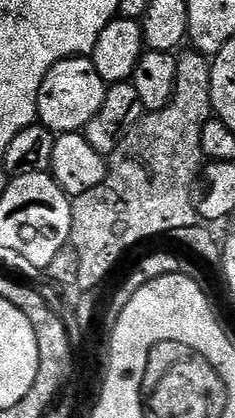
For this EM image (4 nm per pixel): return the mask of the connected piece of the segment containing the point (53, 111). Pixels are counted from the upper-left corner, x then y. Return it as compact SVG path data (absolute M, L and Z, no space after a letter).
M88 56L68 57L51 71L43 79L43 87L39 87L39 99L37 100L37 121L45 125L53 132L80 133L95 119L99 107L103 107L107 83L95 71L92 60Z

